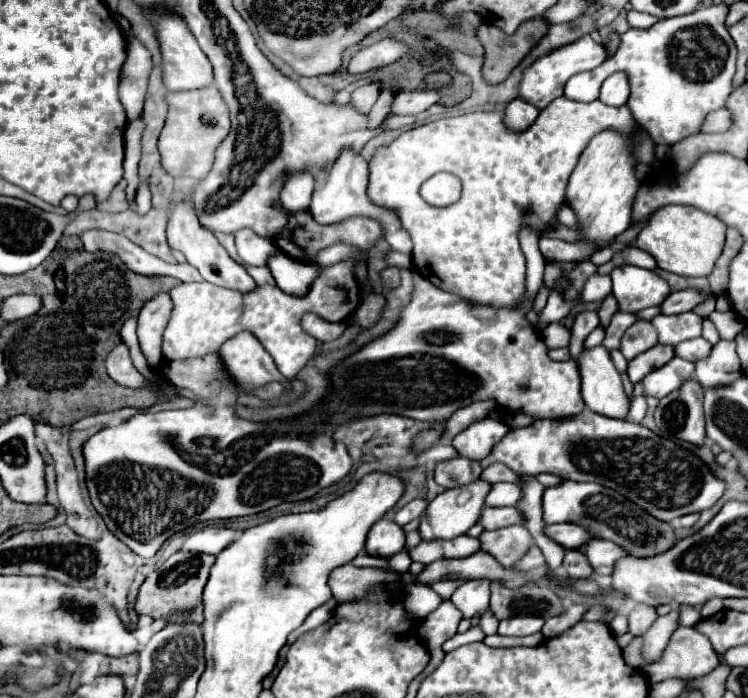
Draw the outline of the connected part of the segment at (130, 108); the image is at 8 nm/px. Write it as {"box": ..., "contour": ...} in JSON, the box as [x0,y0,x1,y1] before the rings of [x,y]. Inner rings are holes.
{"box":[119,33,151,122],"contour":[[[129,33],[131,47],[123,67],[123,77],[119,83],[119,99],[126,111],[127,120],[131,122],[140,115],[140,100],[147,91],[147,77],[151,73],[151,55],[147,49]],[[131,57],[131,59],[129,59]]]}

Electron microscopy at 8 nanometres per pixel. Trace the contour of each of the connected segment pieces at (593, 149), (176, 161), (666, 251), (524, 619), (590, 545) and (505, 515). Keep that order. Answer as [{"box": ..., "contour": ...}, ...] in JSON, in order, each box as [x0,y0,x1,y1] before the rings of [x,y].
[{"box":[567,131,639,249],"contour":[[[605,131],[591,139],[567,183],[567,203],[575,211],[581,241],[589,241],[601,249],[629,227],[629,205],[639,189],[633,167],[635,159],[629,153],[627,139],[619,133]]]},{"box":[159,85,231,177],"contour":[[[209,85],[203,89],[183,93],[167,93],[165,103],[169,107],[169,113],[159,137],[159,153],[163,157],[161,163],[165,165],[165,171],[171,173],[171,177],[207,177],[215,161],[215,149],[217,145],[221,145],[221,141],[227,137],[231,129],[229,109],[225,101],[221,99],[217,87]]]},{"box":[635,205,727,277],"contour":[[[665,205],[657,209],[635,239],[635,247],[655,257],[665,271],[685,277],[709,277],[725,243],[727,227],[713,215],[691,205]]]},{"box":[499,615,545,635],"contour":[[[529,615],[509,617],[499,623],[499,633],[501,635],[531,635],[541,631],[543,623],[545,621],[541,617],[529,617]]]},{"box":[579,539,625,575],"contour":[[[591,539],[583,547],[579,547],[579,551],[587,557],[597,575],[611,575],[613,561],[625,555],[625,551],[619,545],[613,545],[613,541],[605,539]]]},{"box":[481,507,525,529],"contour":[[[485,507],[485,513],[481,513],[481,525],[485,529],[501,529],[501,527],[511,527],[511,525],[523,525],[525,515],[517,507],[499,507],[491,509]]]}]

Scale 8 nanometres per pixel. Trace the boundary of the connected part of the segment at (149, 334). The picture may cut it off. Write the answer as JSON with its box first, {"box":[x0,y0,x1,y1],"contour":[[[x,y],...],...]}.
{"box":[137,293,171,367],"contour":[[[167,293],[157,295],[153,301],[147,301],[147,305],[141,309],[137,317],[137,335],[139,335],[139,345],[141,351],[147,359],[149,365],[157,367],[159,363],[165,361],[163,357],[163,331],[169,321],[169,309],[171,301]]]}

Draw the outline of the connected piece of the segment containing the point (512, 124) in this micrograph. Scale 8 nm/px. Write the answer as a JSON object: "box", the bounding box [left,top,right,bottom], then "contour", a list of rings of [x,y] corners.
{"box":[503,99,539,131],"contour":[[[513,99],[503,111],[503,123],[511,131],[525,131],[537,119],[537,115],[539,111],[533,105],[525,103],[523,99]]]}

